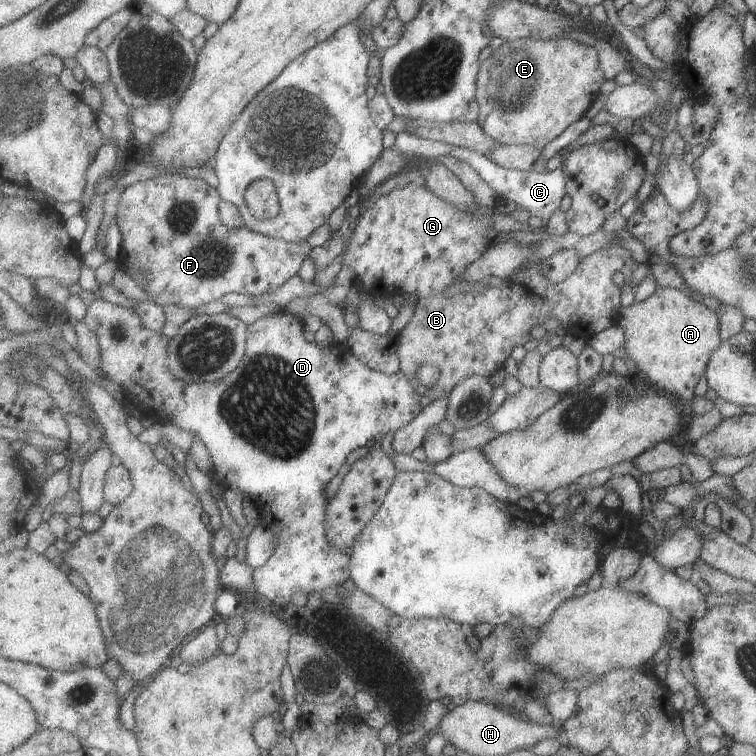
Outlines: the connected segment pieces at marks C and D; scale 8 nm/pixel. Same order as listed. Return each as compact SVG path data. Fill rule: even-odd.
M454 146L452 150L451 156L470 164L487 181L488 185L498 192L500 200L514 200L518 208L525 208L525 216L538 216L544 222L548 222L550 216L560 208L562 198L566 196L566 170L564 170L564 166L560 166L553 171L521 171L501 167L489 155L470 150L470 148Z
M98 297L89 306L89 313L85 321L99 336L101 347L103 348L103 362L105 363L103 366L103 375L107 376L109 380L121 384L128 392L128 401L135 401L144 416L149 417L150 411L154 410L156 419L172 422L182 428L182 430L192 430L192 432L199 434L214 456L216 474L218 474L217 479L227 489L234 486L241 488L261 506L263 510L262 523L268 525L269 528L272 528L276 532L279 541L279 549L272 556L270 562L266 566L254 569L256 584L259 593L264 599L268 600L268 602L277 608L286 608L291 600L294 600L296 592L302 591L308 595L312 594L312 592L318 592L318 594L326 596L328 604L335 604L338 599L338 594L342 592L342 584L346 584L350 578L353 578L353 555L352 551L334 546L332 540L328 538L326 518L328 518L328 506L330 506L331 500L331 498L328 498L328 484L338 476L338 472L346 464L346 458L354 452L354 449L362 448L362 446L372 446L379 439L379 435L388 432L397 433L399 430L404 430L409 424L422 419L423 407L420 404L422 395L418 394L418 390L410 382L408 374L400 371L396 374L389 375L386 372L374 370L372 367L366 366L360 358L352 353L351 347L345 343L334 342L325 348L320 348L315 341L310 342L310 340L306 340L306 325L300 317L289 314L288 312L276 312L276 314L268 314L268 316L258 319L256 324L250 324L250 338L246 356L244 356L242 364L232 374L229 374L224 380L220 380L220 382L191 383L178 378L170 370L171 339L168 336L164 336L162 331L156 332L156 330L150 330L142 322L140 314L133 308L124 308L124 306L118 306L118 304Z

